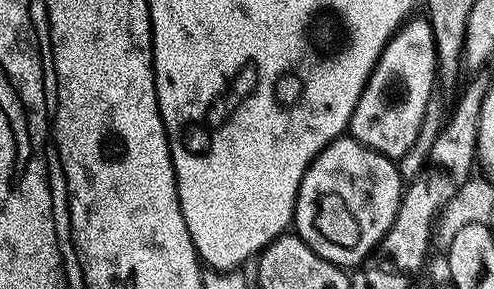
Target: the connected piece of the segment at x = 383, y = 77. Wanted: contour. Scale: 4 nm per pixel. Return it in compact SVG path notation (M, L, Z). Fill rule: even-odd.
M413 16L392 34L382 55L376 60L366 87L354 107L352 118L348 121L351 136L366 147L387 157L398 159L402 155L406 155L406 151L410 151L410 147L414 147L414 139L418 139L418 127L422 127L422 115L426 115L426 103L430 103L430 95L434 91L437 81L436 44L432 28L427 16Z

